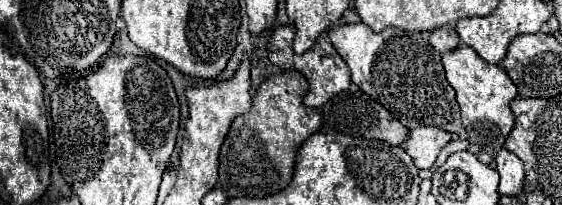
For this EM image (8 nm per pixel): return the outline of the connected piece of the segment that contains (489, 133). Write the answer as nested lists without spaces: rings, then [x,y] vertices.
[[[459,45],[455,51],[449,51],[441,57],[449,85],[455,89],[455,99],[459,103],[461,123],[467,131],[471,145],[485,145],[499,151],[513,129],[513,113],[509,103],[517,97],[517,87],[501,65],[491,65],[483,61],[469,45]]]

